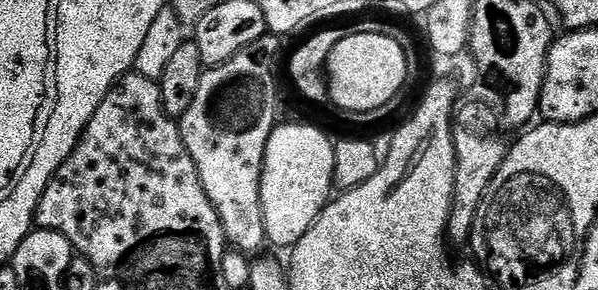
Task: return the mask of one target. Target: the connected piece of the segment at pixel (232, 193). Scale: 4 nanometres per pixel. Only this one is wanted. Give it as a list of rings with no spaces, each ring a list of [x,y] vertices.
[[[267,34],[252,42],[252,46],[228,58],[228,62],[215,68],[206,68],[196,90],[196,99],[180,117],[182,141],[192,162],[196,162],[204,194],[208,194],[220,218],[227,245],[245,254],[261,253],[265,249],[262,247],[268,244],[260,202],[260,182],[266,143],[276,127],[274,107],[278,104],[278,84],[274,81],[274,67],[278,64],[278,43],[280,40],[277,35]]]

